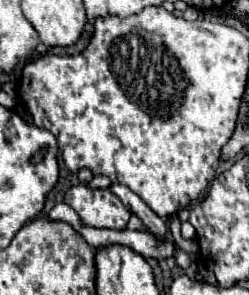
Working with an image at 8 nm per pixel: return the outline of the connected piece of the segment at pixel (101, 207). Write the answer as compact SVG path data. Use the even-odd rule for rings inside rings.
M85 184L73 186L65 194L65 202L81 216L87 226L123 230L131 212L111 190L91 190Z

